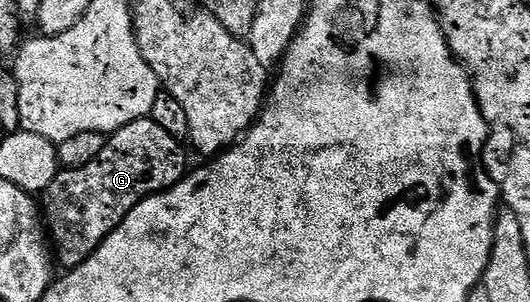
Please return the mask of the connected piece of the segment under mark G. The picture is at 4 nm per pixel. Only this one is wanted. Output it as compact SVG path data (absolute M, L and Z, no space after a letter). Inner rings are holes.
M151 118L136 120L119 131L112 133L111 139L99 158L91 162L91 166L71 168L58 171L55 182L43 193L43 220L47 225L48 235L51 237L51 248L55 253L55 260L62 269L78 268L95 250L109 237L114 230L149 196L159 192L166 192L174 188L187 174L185 168L185 152L182 141L171 138L163 126L159 126Z

